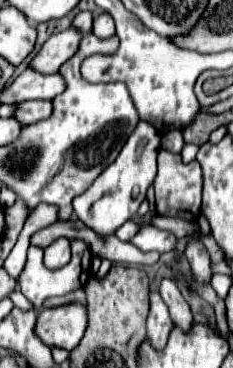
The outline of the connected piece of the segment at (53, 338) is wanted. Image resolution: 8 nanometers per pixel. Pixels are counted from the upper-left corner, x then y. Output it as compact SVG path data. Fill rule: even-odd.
M70 304L60 308L44 308L38 314L34 334L50 348L72 350L84 336L86 308L82 304Z

